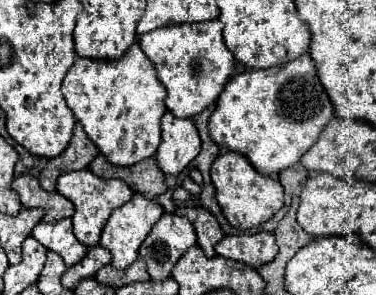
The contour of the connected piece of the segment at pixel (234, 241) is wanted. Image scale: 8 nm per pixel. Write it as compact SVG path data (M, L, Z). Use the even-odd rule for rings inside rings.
M244 233L244 235L228 235L216 245L216 253L226 259L234 259L246 263L254 269L270 263L276 253L278 245L272 233Z

